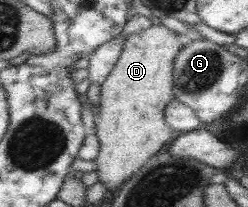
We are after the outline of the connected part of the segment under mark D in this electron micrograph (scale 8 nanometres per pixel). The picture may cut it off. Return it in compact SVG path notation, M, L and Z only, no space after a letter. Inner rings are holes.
M153 21L149 28L125 37L115 66L99 85L98 114L93 119L99 150L93 162L106 191L117 189L164 143L180 135L164 121L163 113L173 99L172 62L183 46L178 33Z

